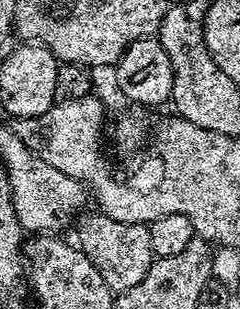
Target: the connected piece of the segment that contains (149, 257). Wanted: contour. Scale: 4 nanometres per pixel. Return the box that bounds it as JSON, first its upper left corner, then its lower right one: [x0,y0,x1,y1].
[76,212,155,292]

